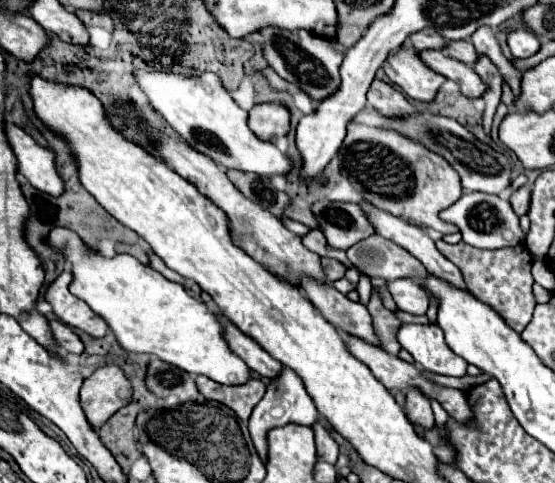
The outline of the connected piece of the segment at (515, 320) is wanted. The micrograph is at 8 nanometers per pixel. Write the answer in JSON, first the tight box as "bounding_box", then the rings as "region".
{"bounding_box":[436,240,536,332],"region":[[[438,240],[436,248],[442,252],[442,256],[446,256],[452,264],[458,266],[458,270],[464,276],[466,288],[476,298],[494,306],[494,310],[498,310],[498,314],[502,314],[508,326],[512,326],[516,332],[522,332],[526,328],[526,324],[532,318],[536,300],[532,296],[532,284],[534,284],[534,278],[530,274],[532,258],[524,244],[498,248],[498,250],[478,250],[478,248],[466,246],[466,242],[458,242],[452,246],[452,244],[446,244],[444,240]]]}

